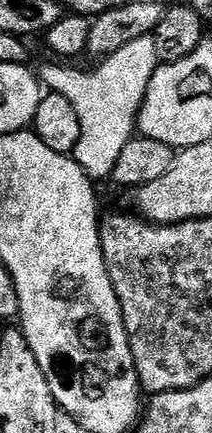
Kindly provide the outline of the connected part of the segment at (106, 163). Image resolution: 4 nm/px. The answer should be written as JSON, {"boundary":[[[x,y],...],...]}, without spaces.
{"boundary":[[[141,38],[132,40],[132,44],[124,44],[124,48],[115,54],[105,55],[95,70],[69,70],[66,67],[69,65],[54,62],[37,67],[36,77],[47,91],[64,96],[72,103],[76,116],[80,116],[82,135],[72,157],[92,180],[109,179],[114,172],[115,160],[120,152],[124,152],[124,144],[135,137],[142,101],[154,71],[160,65],[154,39]]]}

